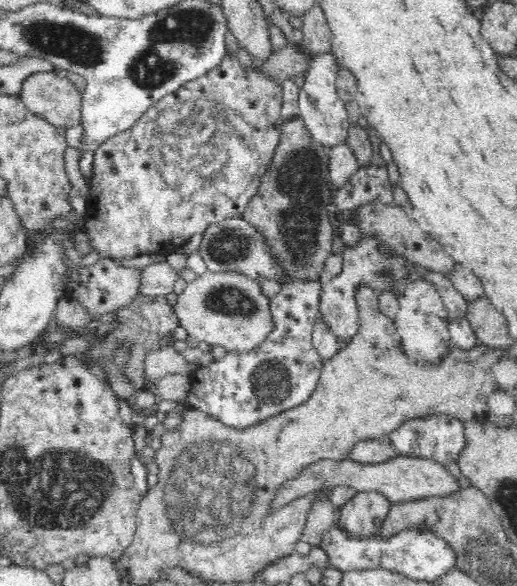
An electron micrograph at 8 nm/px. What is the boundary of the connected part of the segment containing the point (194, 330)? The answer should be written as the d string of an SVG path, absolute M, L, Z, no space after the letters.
M222 270L222 272L207 271L187 282L186 288L177 294L176 304L173 304L179 325L186 330L188 336L213 345L221 345L226 350L248 350L259 343L270 330L271 320L267 309L267 297L261 293L258 285L244 272Z

